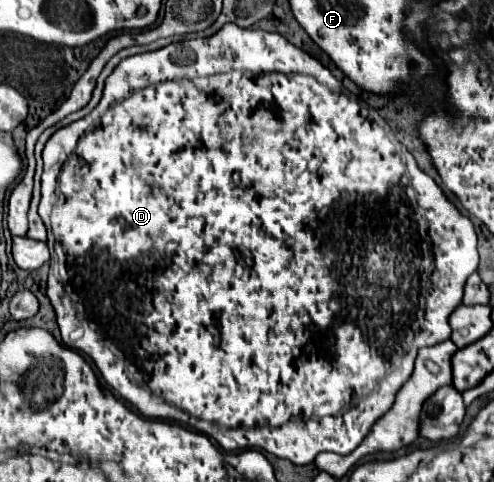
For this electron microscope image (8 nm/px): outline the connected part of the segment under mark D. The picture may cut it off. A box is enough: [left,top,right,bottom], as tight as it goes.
[42,24,478,466]

